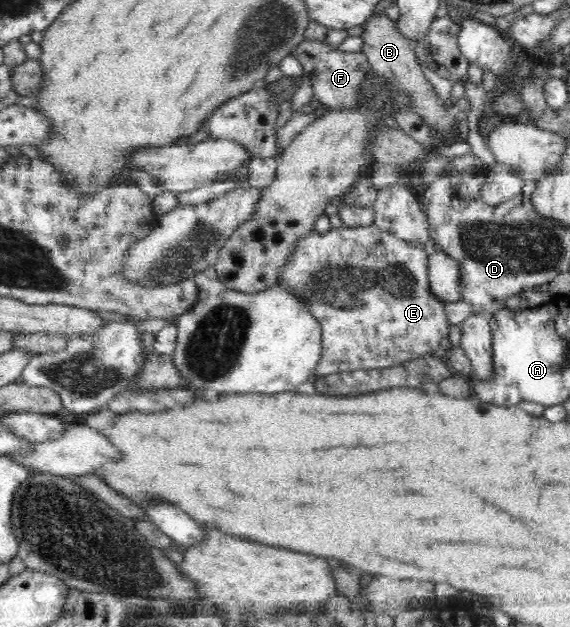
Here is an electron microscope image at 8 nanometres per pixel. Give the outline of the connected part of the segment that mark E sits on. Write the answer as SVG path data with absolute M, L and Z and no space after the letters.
M374 225L340 227L324 234L314 231L299 240L278 281L289 287L321 323L322 354L314 370L316 376L397 366L417 356L432 354L441 340L448 338L447 302L431 294L429 257L423 246L399 239Z

